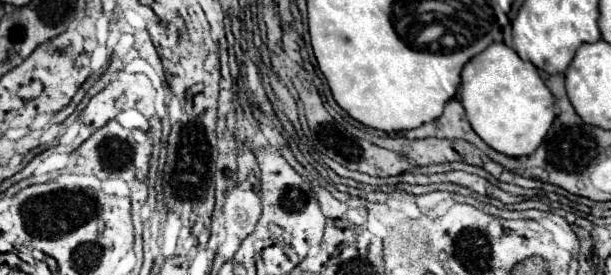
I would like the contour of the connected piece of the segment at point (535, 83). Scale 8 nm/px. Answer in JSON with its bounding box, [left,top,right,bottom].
[461,43,555,157]

